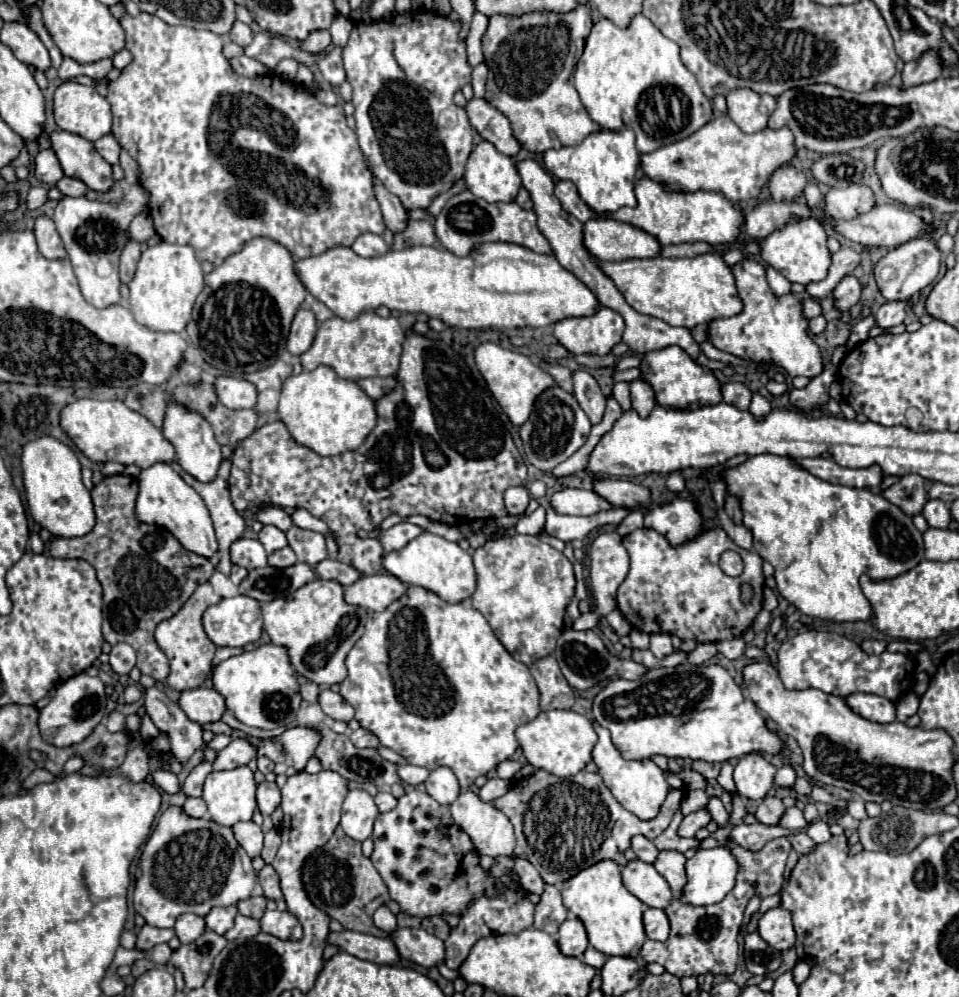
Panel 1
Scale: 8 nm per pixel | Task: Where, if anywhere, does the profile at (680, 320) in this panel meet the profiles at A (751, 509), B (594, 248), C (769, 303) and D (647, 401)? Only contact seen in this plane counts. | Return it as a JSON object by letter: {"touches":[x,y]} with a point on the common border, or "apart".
{"A":"apart","B":{"touches":[627,258]},"C":{"touches":[736,294]},"D":"apart"}

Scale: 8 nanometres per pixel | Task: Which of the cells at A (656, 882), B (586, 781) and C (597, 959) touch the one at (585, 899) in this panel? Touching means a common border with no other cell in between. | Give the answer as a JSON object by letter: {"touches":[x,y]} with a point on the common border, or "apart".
{"A":{"touches":[628,890]},"B":{"touches":[589,866]},"C":{"touches":[599,951]}}

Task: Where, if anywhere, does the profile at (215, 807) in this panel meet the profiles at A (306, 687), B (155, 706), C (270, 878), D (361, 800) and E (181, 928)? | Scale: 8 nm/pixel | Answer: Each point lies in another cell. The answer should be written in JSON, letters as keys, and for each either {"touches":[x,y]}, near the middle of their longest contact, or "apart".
{"A":"apart","B":"apart","C":"apart","D":"apart","E":"apart"}

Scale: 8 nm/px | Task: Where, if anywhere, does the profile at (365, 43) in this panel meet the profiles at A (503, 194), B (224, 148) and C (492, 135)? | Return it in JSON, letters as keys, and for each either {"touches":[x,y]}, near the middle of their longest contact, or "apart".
{"A":{"touches":[466,161]},"B":{"touches":[360,147]},"C":{"touches":[468,119]}}

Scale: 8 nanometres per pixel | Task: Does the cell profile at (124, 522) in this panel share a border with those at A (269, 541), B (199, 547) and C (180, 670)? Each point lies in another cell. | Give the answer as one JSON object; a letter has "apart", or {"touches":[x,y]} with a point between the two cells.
{"A":"apart","B":{"touches":[163,527]},"C":{"touches":[165,620]}}

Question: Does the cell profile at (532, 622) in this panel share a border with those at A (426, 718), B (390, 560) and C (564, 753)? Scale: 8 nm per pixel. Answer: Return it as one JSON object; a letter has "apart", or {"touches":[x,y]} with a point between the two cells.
{"A":{"touches":[496,635]},"B":{"touches":[475,577]},"C":"apart"}

